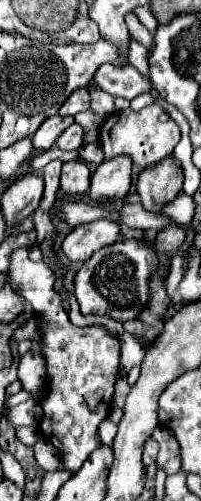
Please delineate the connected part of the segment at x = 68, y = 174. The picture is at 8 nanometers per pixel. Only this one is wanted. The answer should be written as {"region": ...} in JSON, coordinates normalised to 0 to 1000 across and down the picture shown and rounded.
{"region":[[[333,321],[303,341],[303,381],[333,389],[413,389],[443,381],[443,333],[413,321]]]}

